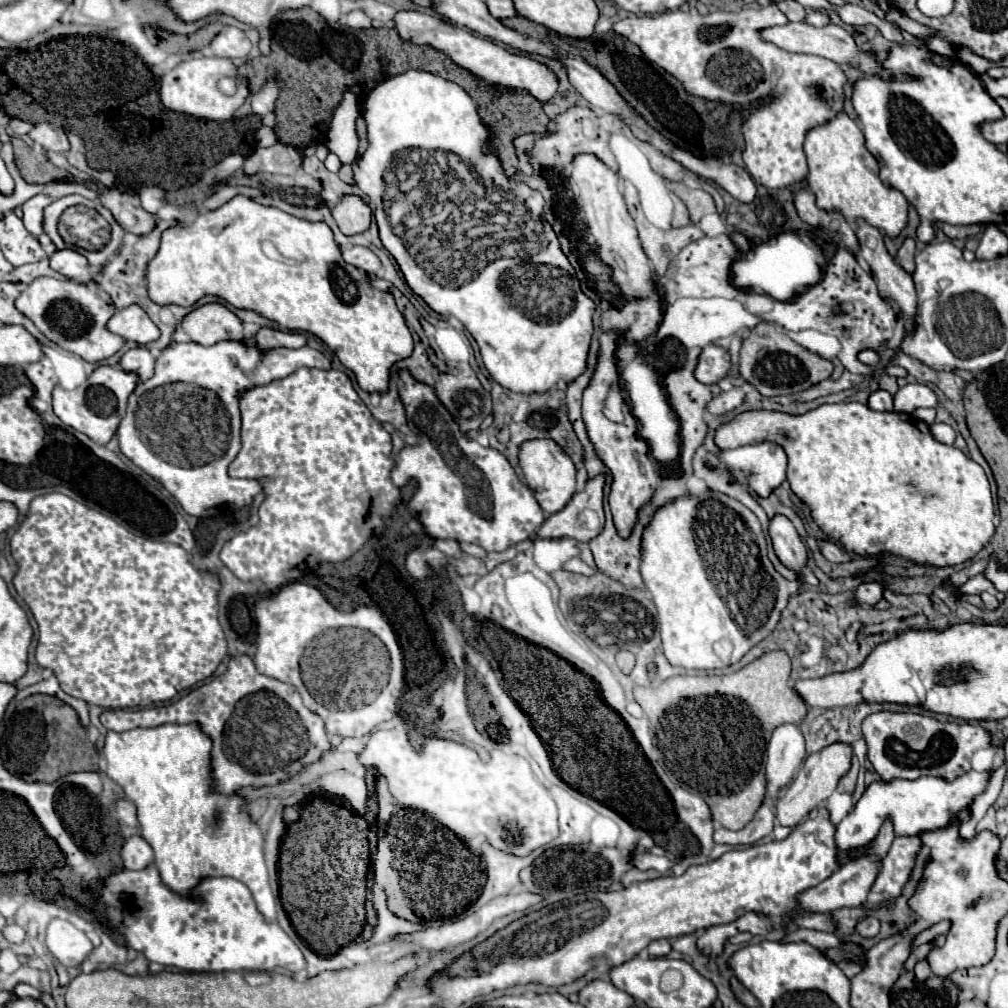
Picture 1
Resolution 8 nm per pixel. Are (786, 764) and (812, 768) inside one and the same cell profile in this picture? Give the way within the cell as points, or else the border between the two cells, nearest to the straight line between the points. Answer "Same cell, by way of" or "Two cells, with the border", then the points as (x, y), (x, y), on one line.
Two cells, with the border (787, 786), (794, 779), (794, 776), (798, 774), (798, 770), (802, 768), (802, 764), (804, 763), (806, 756)

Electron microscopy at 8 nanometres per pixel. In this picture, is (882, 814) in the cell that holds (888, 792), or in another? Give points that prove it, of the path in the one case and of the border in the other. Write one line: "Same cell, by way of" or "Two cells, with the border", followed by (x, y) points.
Same cell, by way of (880, 802)

